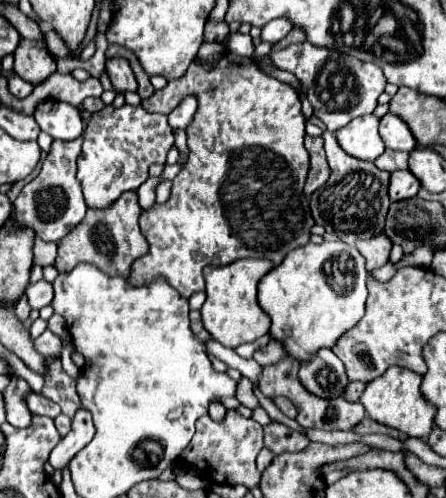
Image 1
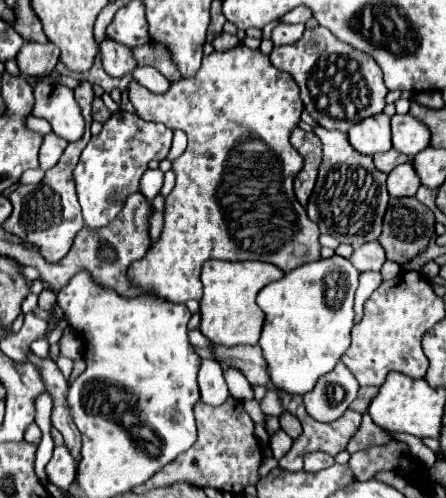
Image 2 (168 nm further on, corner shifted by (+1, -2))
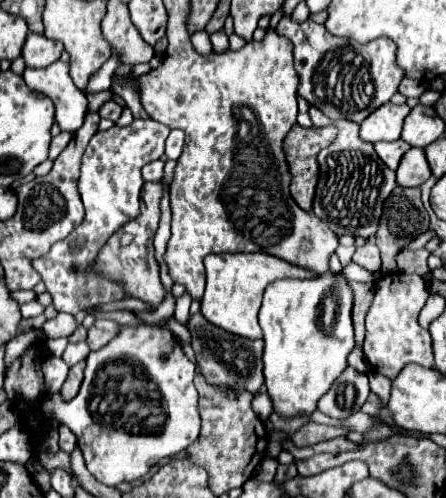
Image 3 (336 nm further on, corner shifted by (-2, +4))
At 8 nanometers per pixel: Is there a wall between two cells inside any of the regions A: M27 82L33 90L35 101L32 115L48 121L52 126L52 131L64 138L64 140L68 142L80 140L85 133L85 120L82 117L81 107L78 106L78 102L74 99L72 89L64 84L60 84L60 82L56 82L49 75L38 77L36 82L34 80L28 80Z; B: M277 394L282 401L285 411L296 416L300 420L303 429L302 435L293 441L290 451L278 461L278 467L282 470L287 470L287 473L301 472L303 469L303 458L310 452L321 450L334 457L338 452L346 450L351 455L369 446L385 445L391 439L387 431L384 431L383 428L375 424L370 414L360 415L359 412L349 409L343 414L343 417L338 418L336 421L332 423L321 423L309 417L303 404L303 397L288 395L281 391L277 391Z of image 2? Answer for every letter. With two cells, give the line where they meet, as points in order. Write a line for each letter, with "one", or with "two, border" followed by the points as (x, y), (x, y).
A: one
B: two, border (363, 415), (357, 431), (344, 447), (345, 449)

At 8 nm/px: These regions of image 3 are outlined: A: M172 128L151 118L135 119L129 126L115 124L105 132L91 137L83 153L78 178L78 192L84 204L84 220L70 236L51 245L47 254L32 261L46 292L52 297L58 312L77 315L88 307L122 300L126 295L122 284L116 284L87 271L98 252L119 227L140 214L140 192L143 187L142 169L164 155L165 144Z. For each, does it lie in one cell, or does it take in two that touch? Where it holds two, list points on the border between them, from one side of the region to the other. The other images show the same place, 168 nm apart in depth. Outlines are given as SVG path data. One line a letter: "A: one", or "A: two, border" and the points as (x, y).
A: one

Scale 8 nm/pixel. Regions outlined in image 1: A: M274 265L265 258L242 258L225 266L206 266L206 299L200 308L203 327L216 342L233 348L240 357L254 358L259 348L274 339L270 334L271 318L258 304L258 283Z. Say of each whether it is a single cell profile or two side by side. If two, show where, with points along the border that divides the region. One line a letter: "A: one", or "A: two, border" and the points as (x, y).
A: two, border (269, 332), (252, 341), (239, 344), (234, 349)

